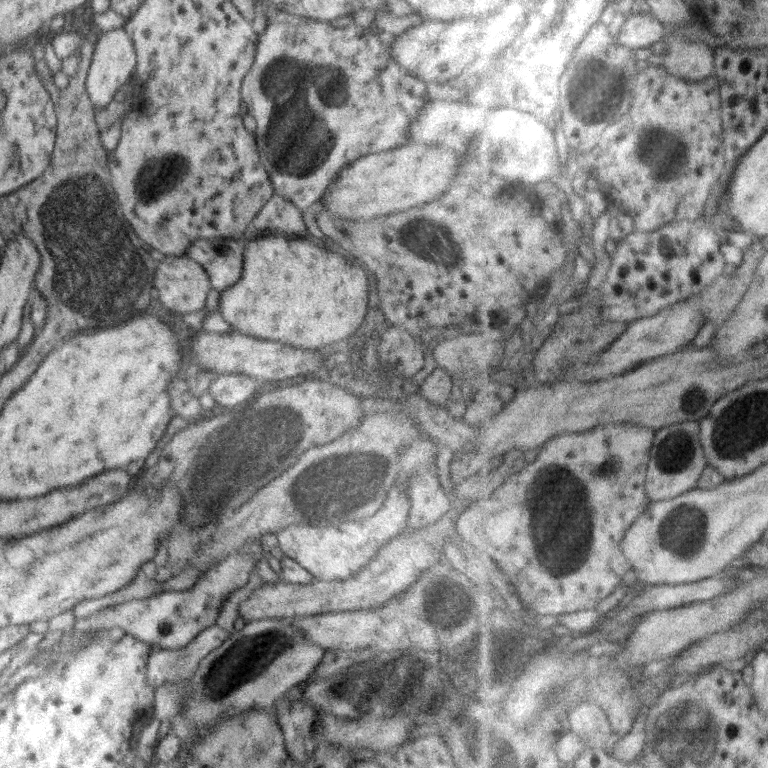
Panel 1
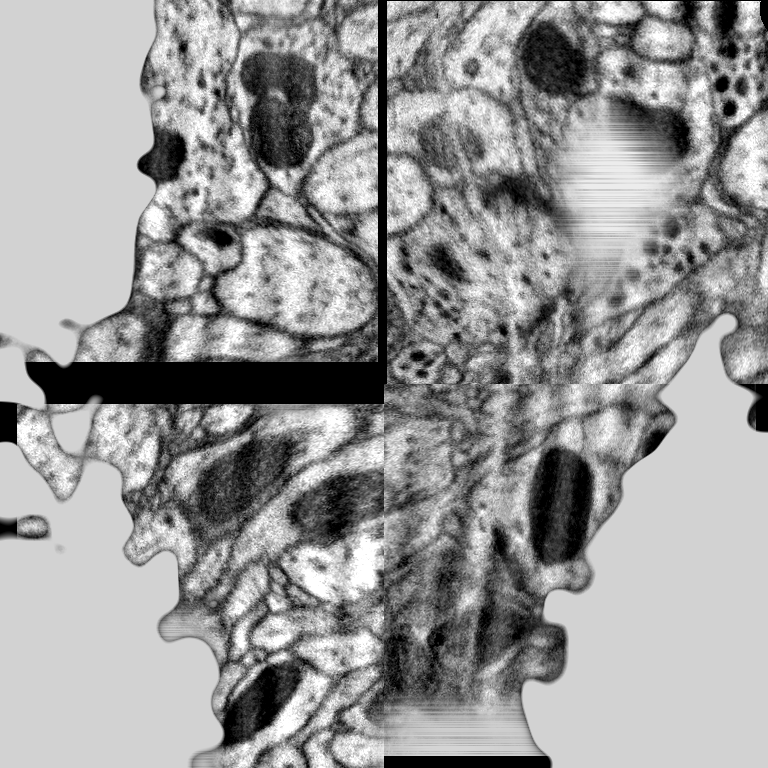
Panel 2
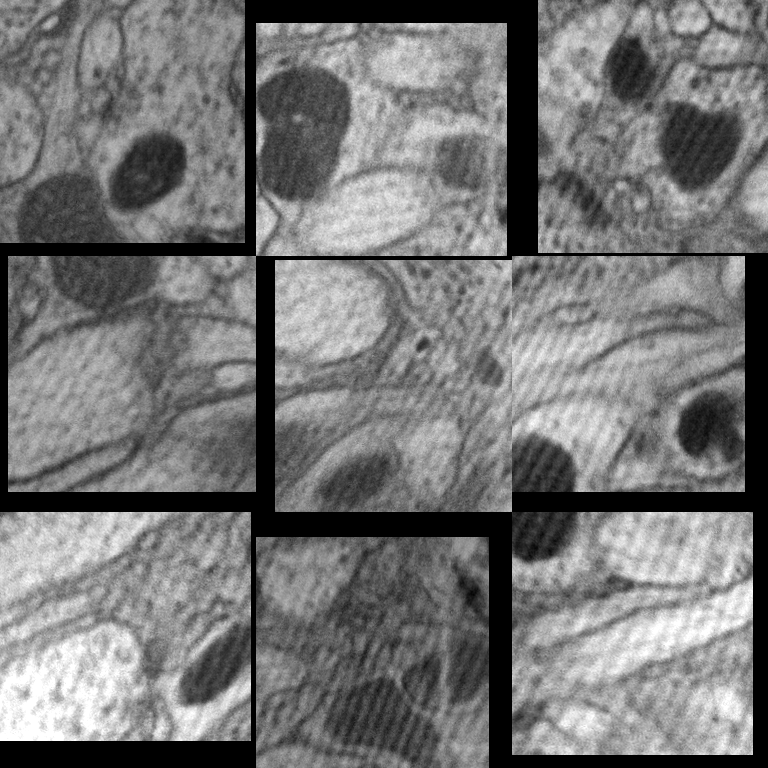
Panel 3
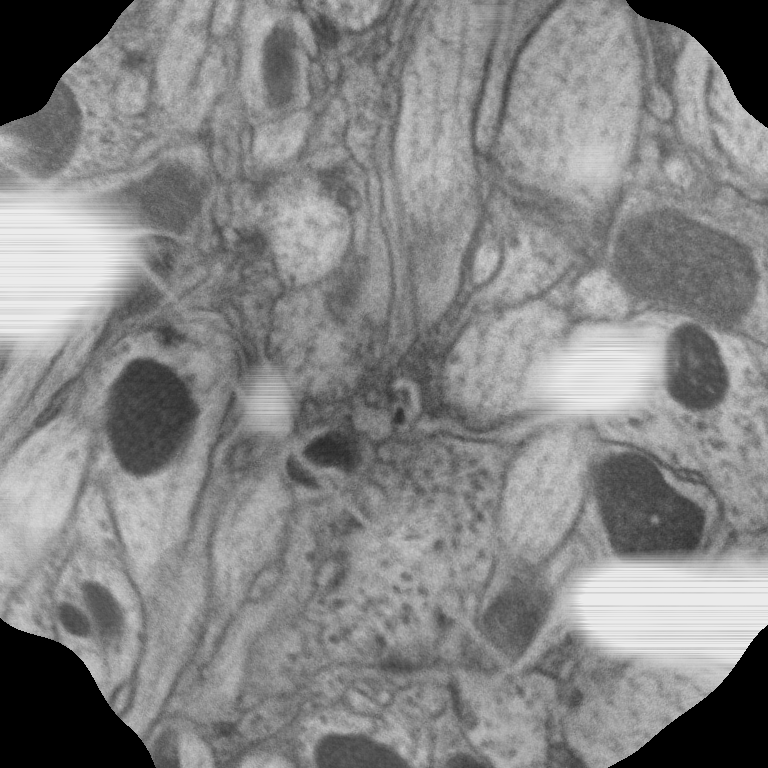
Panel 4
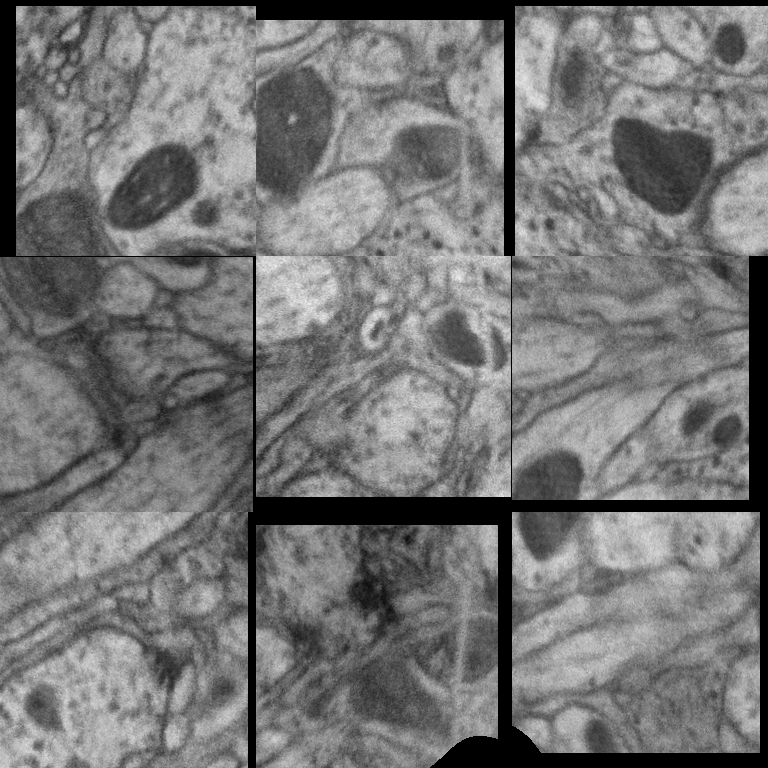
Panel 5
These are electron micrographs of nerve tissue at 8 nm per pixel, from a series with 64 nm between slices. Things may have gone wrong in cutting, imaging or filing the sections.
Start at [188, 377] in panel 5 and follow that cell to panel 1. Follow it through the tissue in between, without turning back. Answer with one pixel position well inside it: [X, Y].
[229, 390]

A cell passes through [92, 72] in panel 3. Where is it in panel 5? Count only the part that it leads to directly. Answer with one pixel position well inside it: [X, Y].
[126, 44]

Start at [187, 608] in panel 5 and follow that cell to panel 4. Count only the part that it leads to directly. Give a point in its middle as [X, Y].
[331, 130]

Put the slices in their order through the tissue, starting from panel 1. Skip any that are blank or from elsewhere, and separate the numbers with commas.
1, 2, 3, 4, 5

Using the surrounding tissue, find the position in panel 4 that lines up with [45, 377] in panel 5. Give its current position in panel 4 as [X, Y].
[588, 163]

